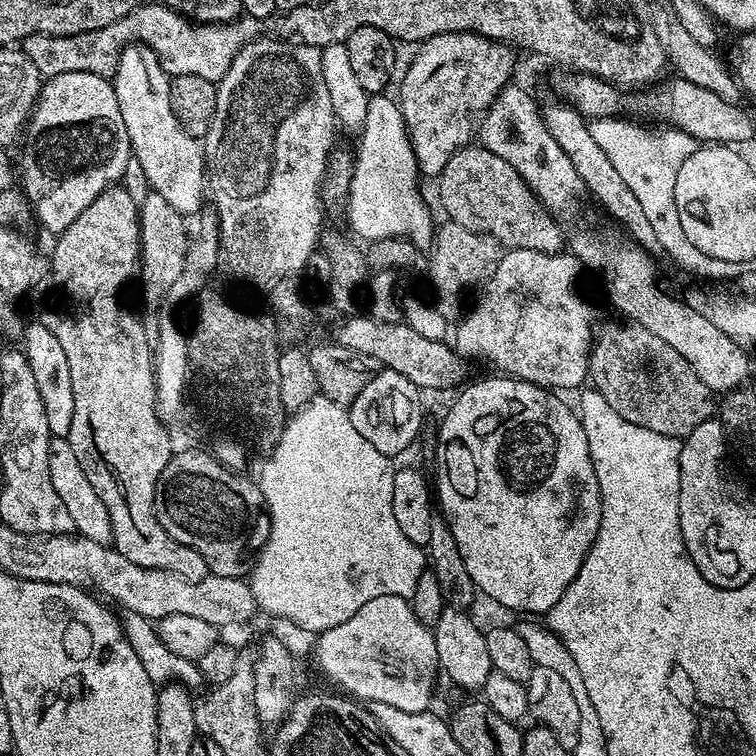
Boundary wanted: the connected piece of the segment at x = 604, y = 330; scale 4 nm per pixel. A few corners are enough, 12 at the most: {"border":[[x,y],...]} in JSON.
{"border":[[595,329],[588,380],[626,422],[683,438],[714,396],[658,334]]}

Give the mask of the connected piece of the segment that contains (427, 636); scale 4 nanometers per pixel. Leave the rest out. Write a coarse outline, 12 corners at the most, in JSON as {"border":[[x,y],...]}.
{"border":[[382,595],[319,633],[341,691],[407,713],[431,707],[435,633]]}

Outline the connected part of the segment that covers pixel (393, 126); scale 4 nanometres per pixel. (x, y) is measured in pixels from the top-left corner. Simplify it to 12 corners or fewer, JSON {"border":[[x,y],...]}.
{"border":[[371,95],[344,210],[366,242],[435,236],[399,103]]}

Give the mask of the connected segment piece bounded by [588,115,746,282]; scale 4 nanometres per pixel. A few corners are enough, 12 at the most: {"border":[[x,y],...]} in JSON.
{"border":[[619,115],[588,120],[594,142],[642,202],[690,277],[728,280],[745,265],[702,254],[678,219],[674,184],[698,141],[651,136]]}

